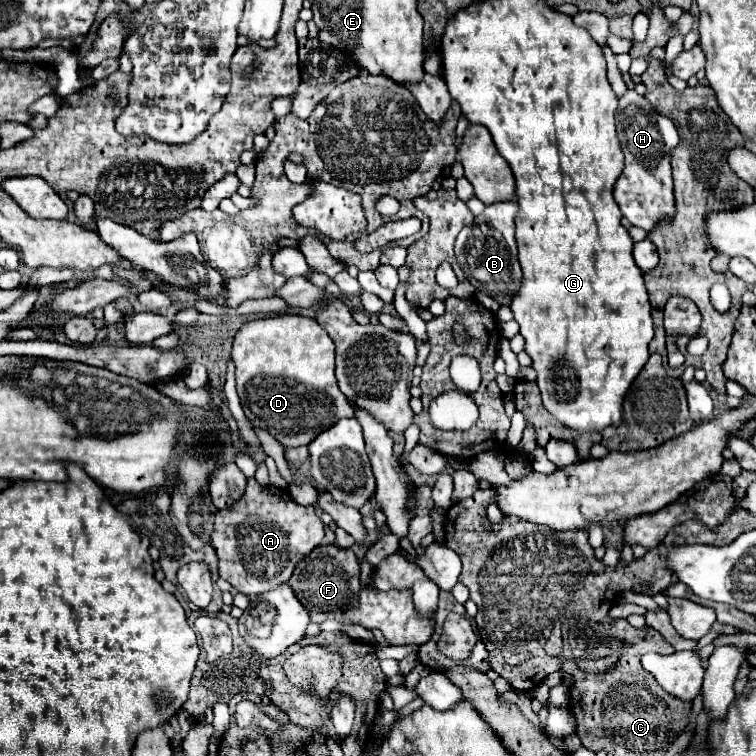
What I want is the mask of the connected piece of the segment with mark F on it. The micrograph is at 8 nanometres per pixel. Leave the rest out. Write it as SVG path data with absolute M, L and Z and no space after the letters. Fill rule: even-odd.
M334 544L318 546L310 556L302 558L296 564L294 574L288 584L294 590L296 598L306 606L312 622L322 624L324 620L338 620L340 624L354 624L350 620L344 620L342 616L344 608L358 606L358 596L362 590L360 566L352 550L338 550L338 546Z

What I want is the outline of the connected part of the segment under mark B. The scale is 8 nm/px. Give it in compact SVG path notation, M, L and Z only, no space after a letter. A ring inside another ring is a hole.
M514 200L486 206L486 210L476 216L470 226L460 230L454 246L456 260L470 284L478 292L494 298L500 306L510 306L514 294L522 284L522 268L518 262L518 246L514 238L516 212L518 204Z

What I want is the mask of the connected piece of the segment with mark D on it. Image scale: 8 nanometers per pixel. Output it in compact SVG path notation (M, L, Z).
M276 316L246 322L234 338L232 362L236 366L236 388L248 420L270 432L284 446L310 444L316 434L334 426L340 418L354 416L352 406L340 392L334 376L334 342L328 332L312 318Z

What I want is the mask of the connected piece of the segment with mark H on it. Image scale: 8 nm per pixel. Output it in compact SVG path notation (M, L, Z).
M628 90L618 104L618 114L616 120L620 122L618 126L618 138L622 144L622 152L624 152L624 170L620 174L620 178L614 184L614 198L622 210L622 214L634 224L644 228L646 232L652 230L652 226L656 222L660 222L662 218L672 218L674 216L674 194L672 194L672 174L670 174L670 150L672 146L678 144L678 130L674 128L674 124L660 116L650 102L646 102L644 96L638 96L634 90Z

